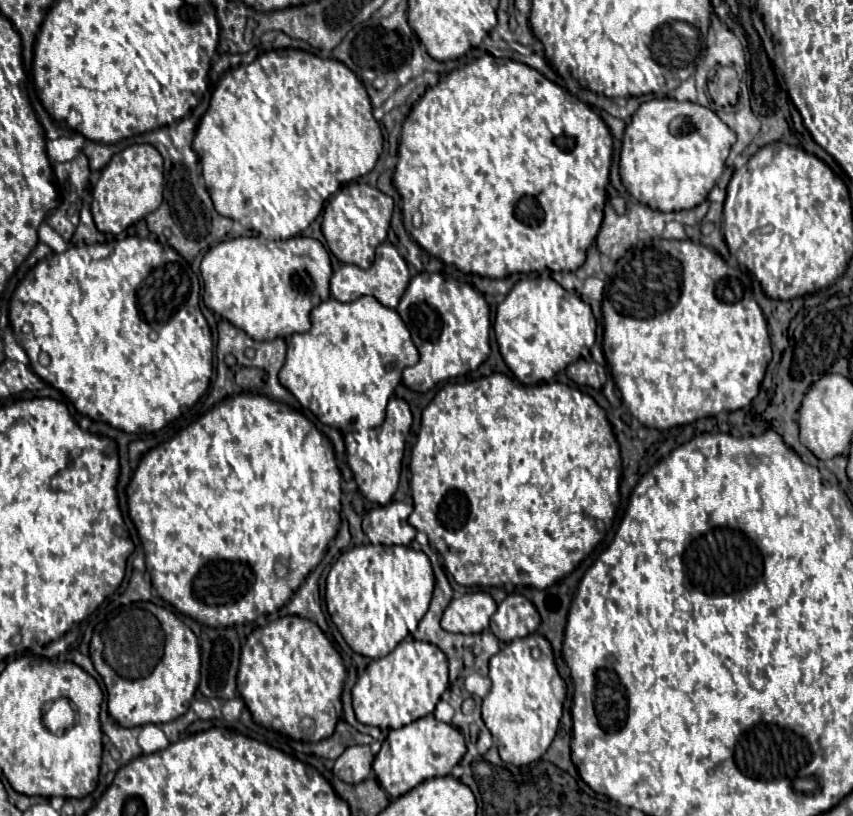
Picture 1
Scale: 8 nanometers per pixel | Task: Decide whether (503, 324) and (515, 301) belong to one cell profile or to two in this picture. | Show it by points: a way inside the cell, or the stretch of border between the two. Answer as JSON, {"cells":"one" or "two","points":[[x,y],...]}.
{"cells":"one","points":[[500,321]]}

